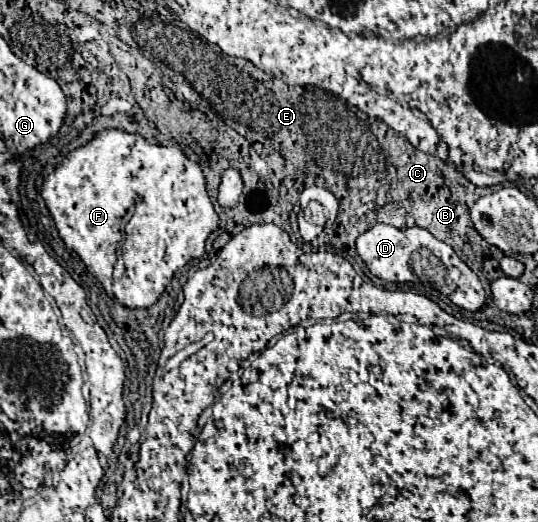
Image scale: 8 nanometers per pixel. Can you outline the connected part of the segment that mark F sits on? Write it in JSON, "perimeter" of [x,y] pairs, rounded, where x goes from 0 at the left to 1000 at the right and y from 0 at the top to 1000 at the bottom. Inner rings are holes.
{"perimeter":[[[188,247],[177,262],[147,285],[136,285],[99,331],[80,347],[76,377],[102,423],[110,454],[121,469],[139,481],[162,515],[191,542],[199,565],[214,584],[240,592],[277,592],[284,588],[307,550],[318,542],[322,523],[381,485],[385,454],[407,439],[407,412],[396,400],[392,374],[385,370],[381,335],[366,308],[351,305],[336,282],[307,282],[273,270],[258,255],[236,255],[225,247]],[[247,397],[247,416],[232,431],[229,496],[232,523],[225,534],[210,531],[217,504],[217,473],[225,469],[225,423],[229,412]]]}

